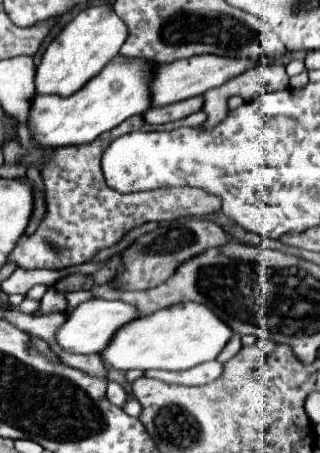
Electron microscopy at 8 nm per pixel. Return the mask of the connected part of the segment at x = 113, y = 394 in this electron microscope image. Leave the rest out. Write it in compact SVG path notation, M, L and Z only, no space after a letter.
M109 383L109 387L107 387L107 399L113 403L113 405L123 405L129 397L127 397L127 393L123 391L123 387L119 385L119 383Z

